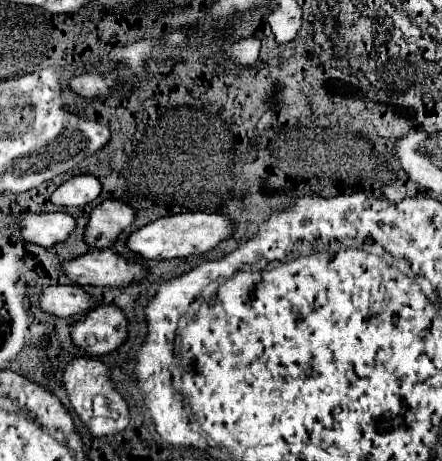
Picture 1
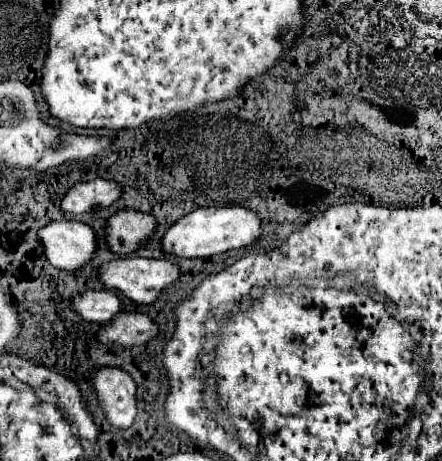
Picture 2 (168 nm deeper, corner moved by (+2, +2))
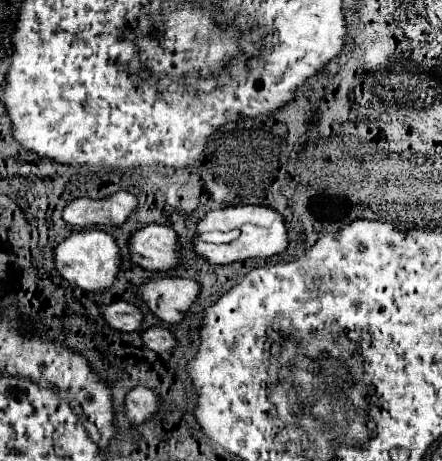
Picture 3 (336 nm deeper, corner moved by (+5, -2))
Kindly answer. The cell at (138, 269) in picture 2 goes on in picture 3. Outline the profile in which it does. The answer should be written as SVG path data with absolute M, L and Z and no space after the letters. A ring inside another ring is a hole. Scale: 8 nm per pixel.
M151 277L133 287L149 311L165 323L179 323L199 293L199 283L183 277Z

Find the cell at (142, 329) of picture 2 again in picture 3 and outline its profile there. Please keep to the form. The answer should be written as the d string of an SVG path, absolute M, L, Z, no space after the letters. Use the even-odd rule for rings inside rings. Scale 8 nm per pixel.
M149 327L141 331L141 341L145 347L149 347L155 353L165 353L175 347L175 337L167 327Z

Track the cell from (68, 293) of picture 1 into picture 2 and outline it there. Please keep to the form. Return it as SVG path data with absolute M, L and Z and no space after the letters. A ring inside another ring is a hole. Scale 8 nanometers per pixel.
M86 291L74 295L74 311L94 323L110 323L120 311L122 311L122 301L116 293L112 291Z

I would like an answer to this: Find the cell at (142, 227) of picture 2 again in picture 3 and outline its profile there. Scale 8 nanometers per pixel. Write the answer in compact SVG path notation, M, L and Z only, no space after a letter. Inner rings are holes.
M151 223L129 237L129 257L135 265L149 271L169 271L179 265L177 233L167 225Z

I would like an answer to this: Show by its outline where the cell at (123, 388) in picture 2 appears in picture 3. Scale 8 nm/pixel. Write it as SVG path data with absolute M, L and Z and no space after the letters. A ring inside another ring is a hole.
M135 387L127 391L123 411L131 423L147 421L159 407L159 397L147 387Z

